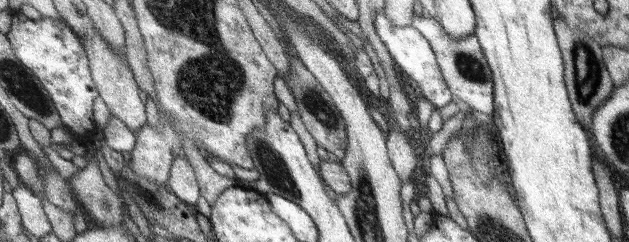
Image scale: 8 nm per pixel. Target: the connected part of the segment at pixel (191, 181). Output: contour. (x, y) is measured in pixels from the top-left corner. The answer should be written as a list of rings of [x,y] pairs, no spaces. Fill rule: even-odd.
[[[176,157],[170,170],[169,190],[183,202],[194,206],[199,202],[200,184],[188,159]]]

